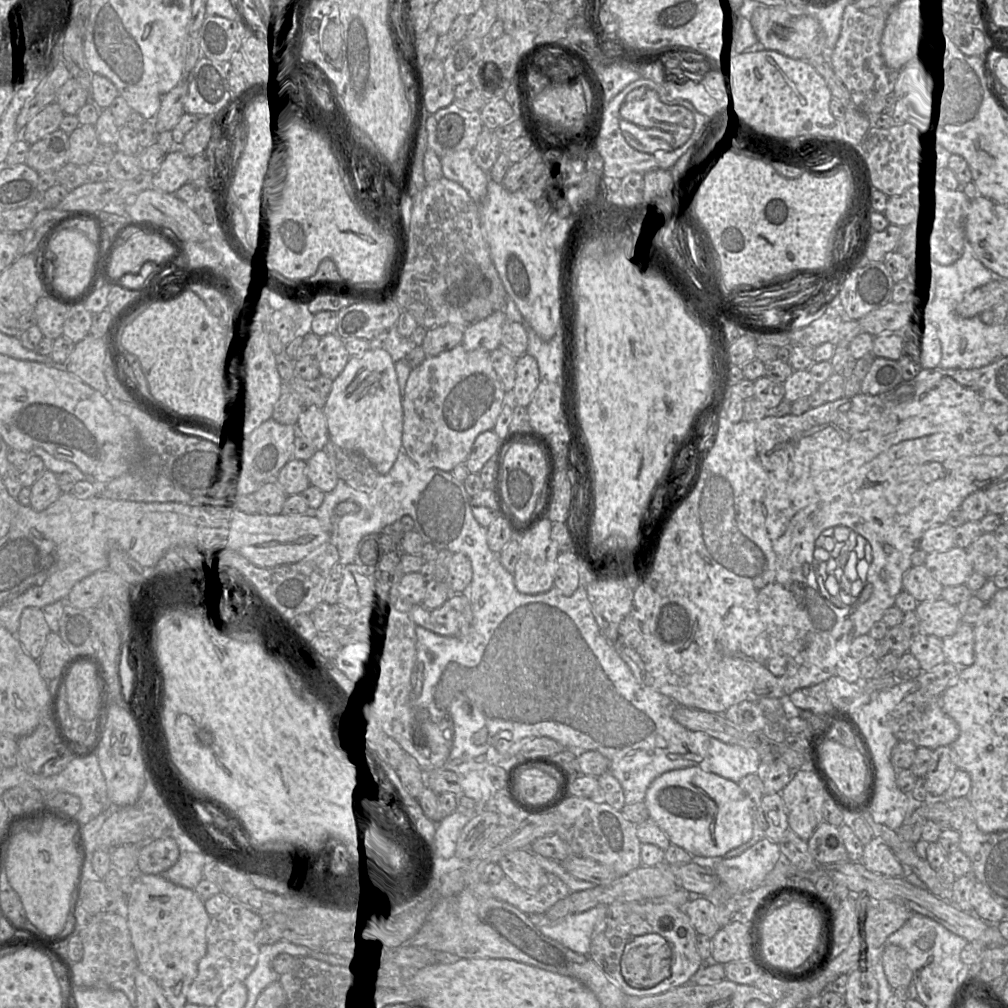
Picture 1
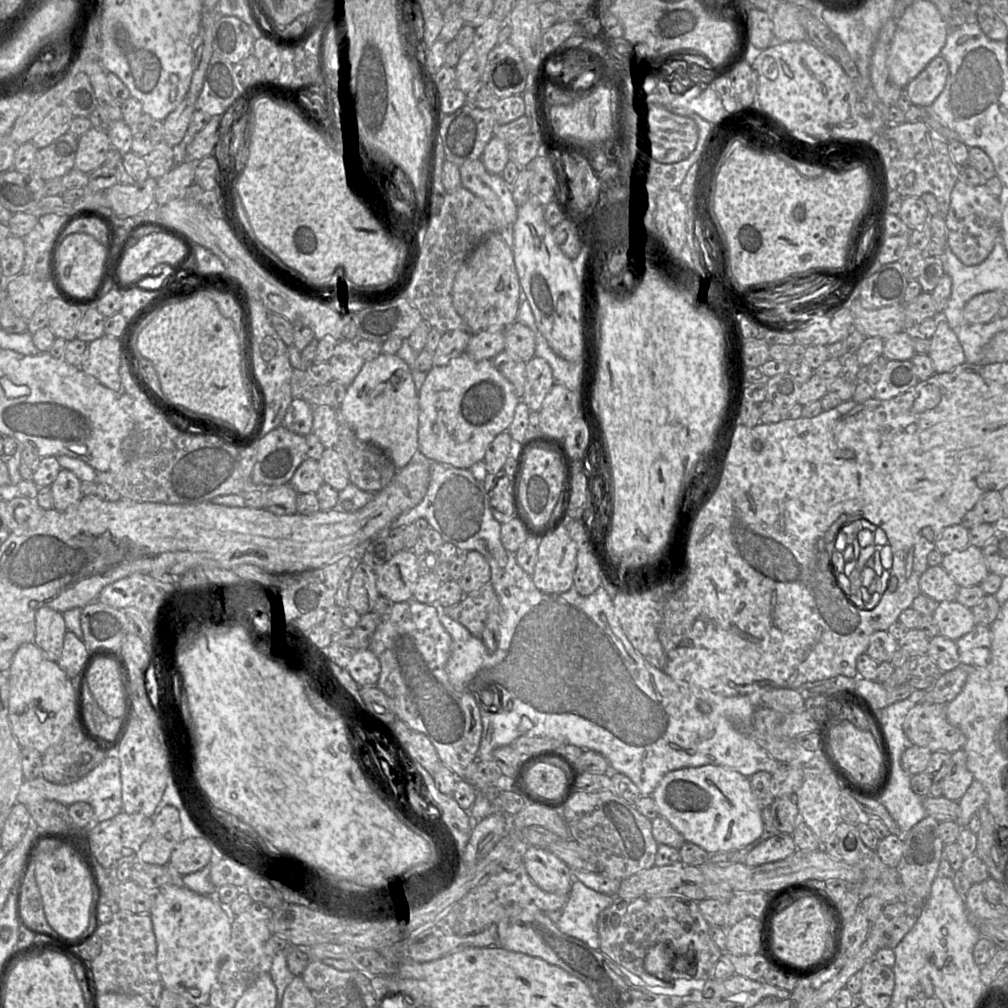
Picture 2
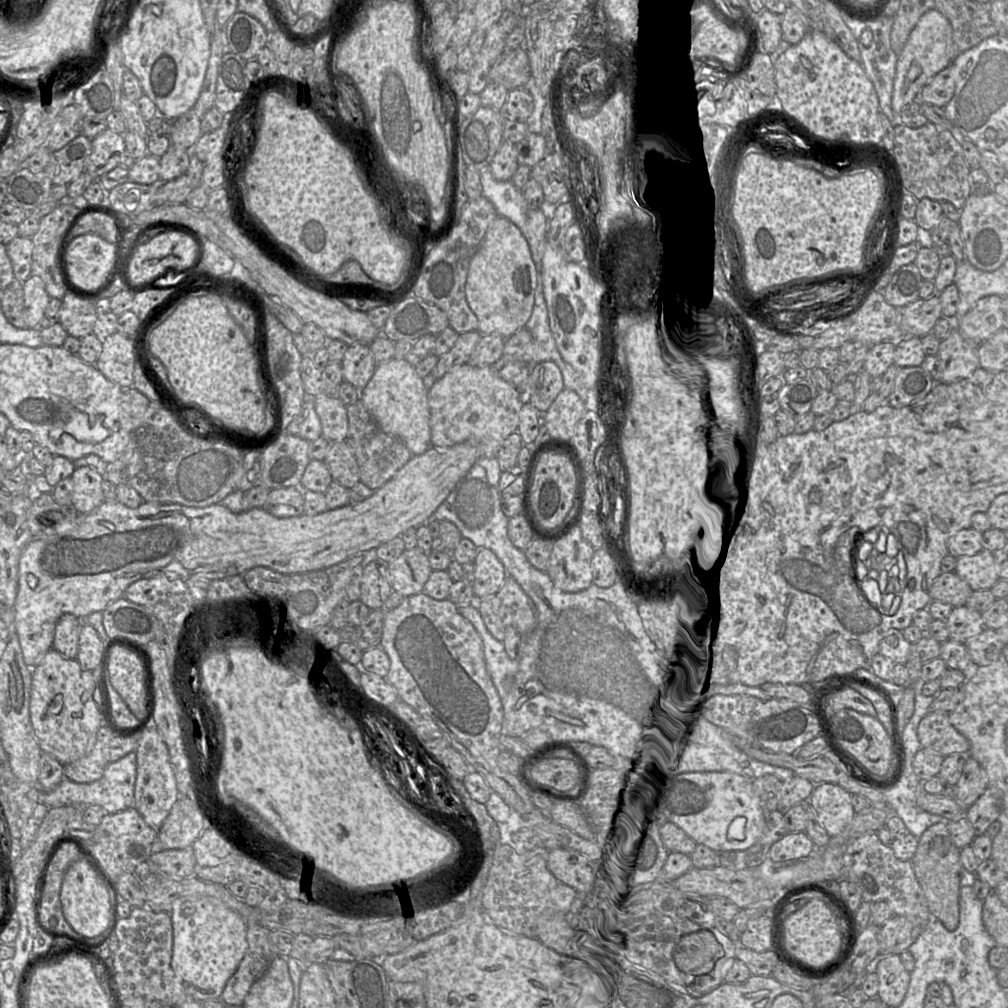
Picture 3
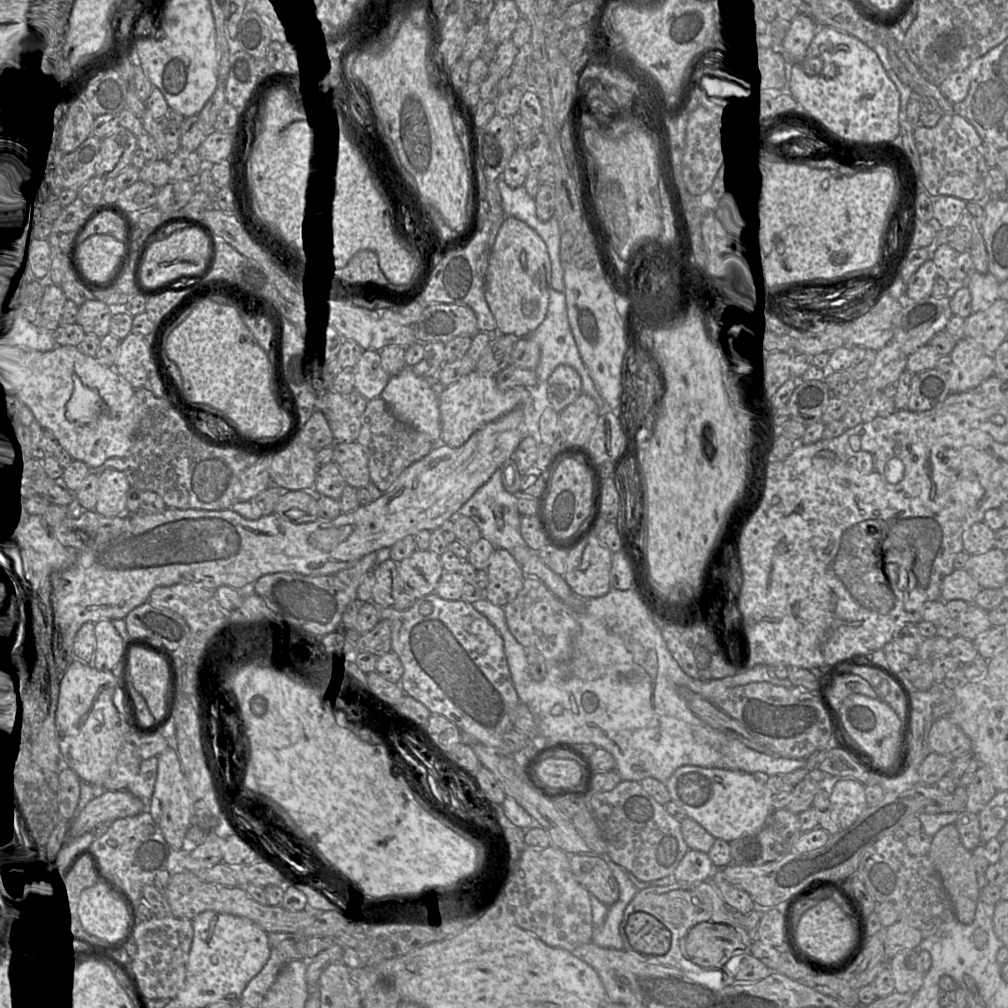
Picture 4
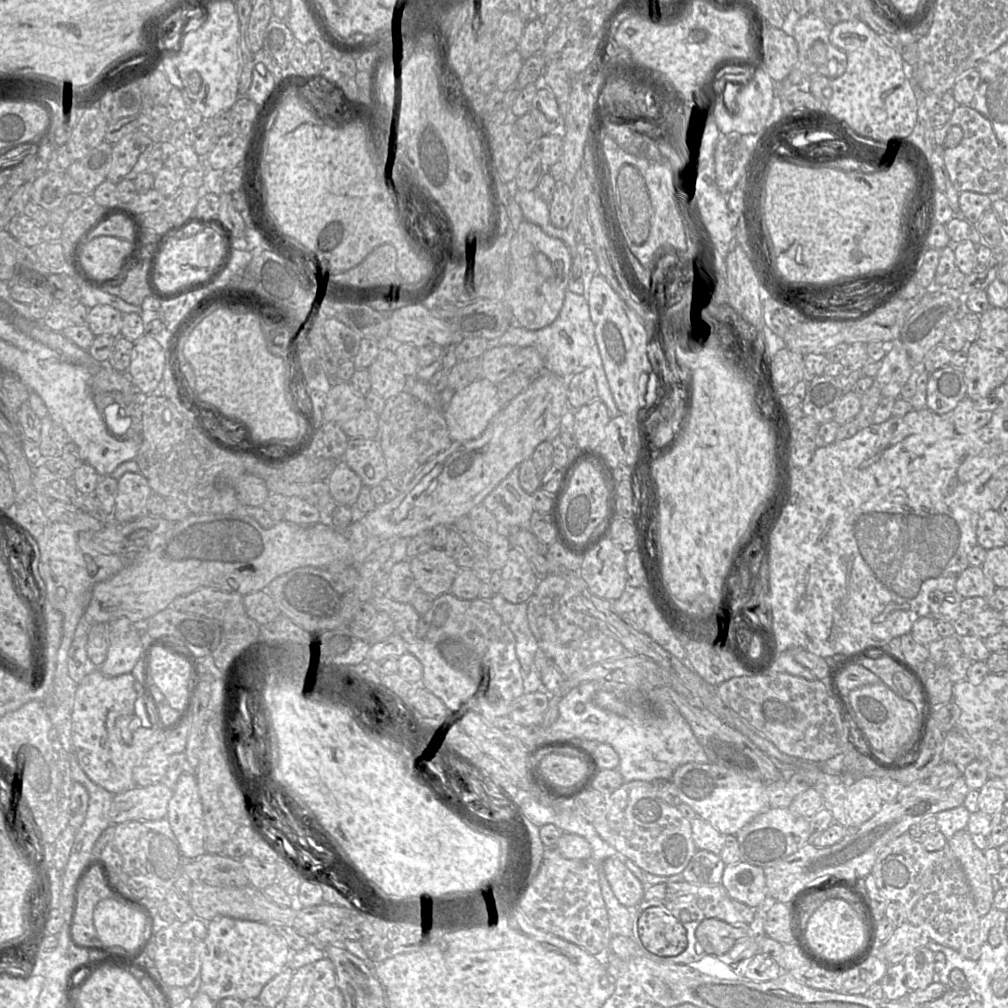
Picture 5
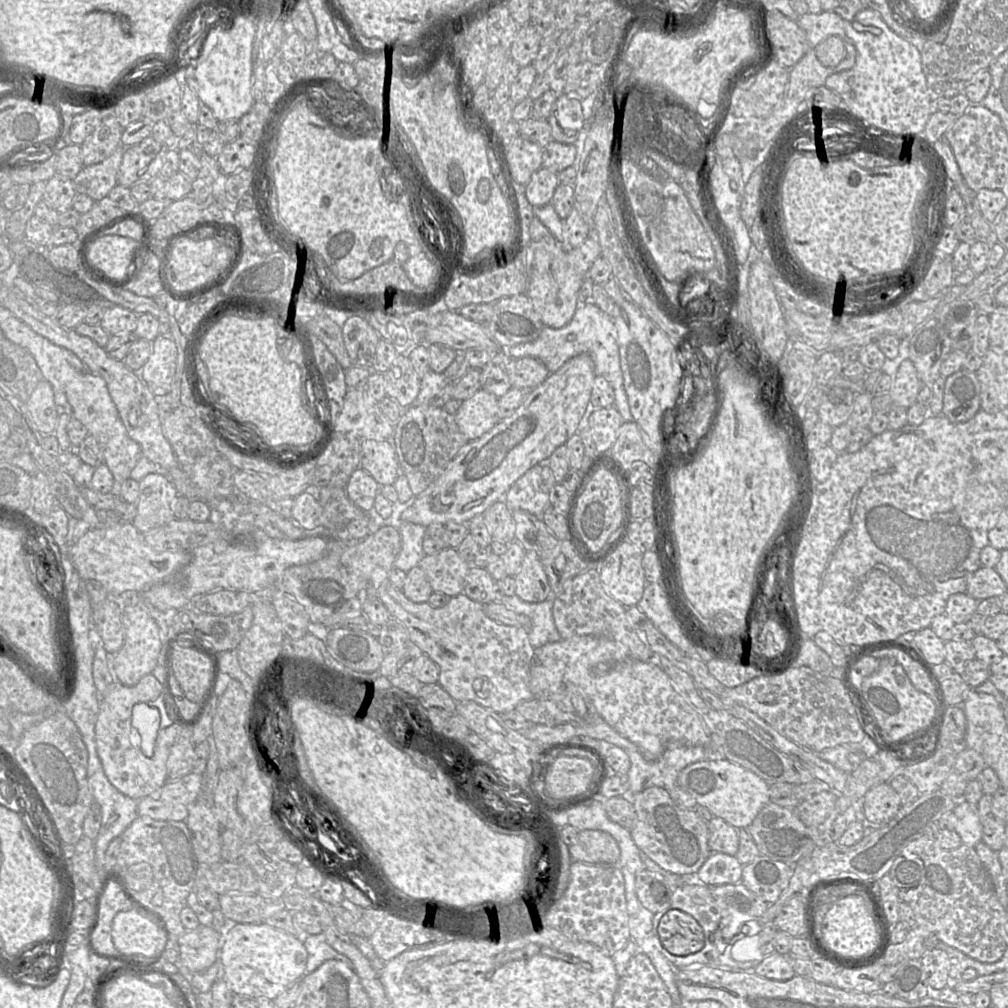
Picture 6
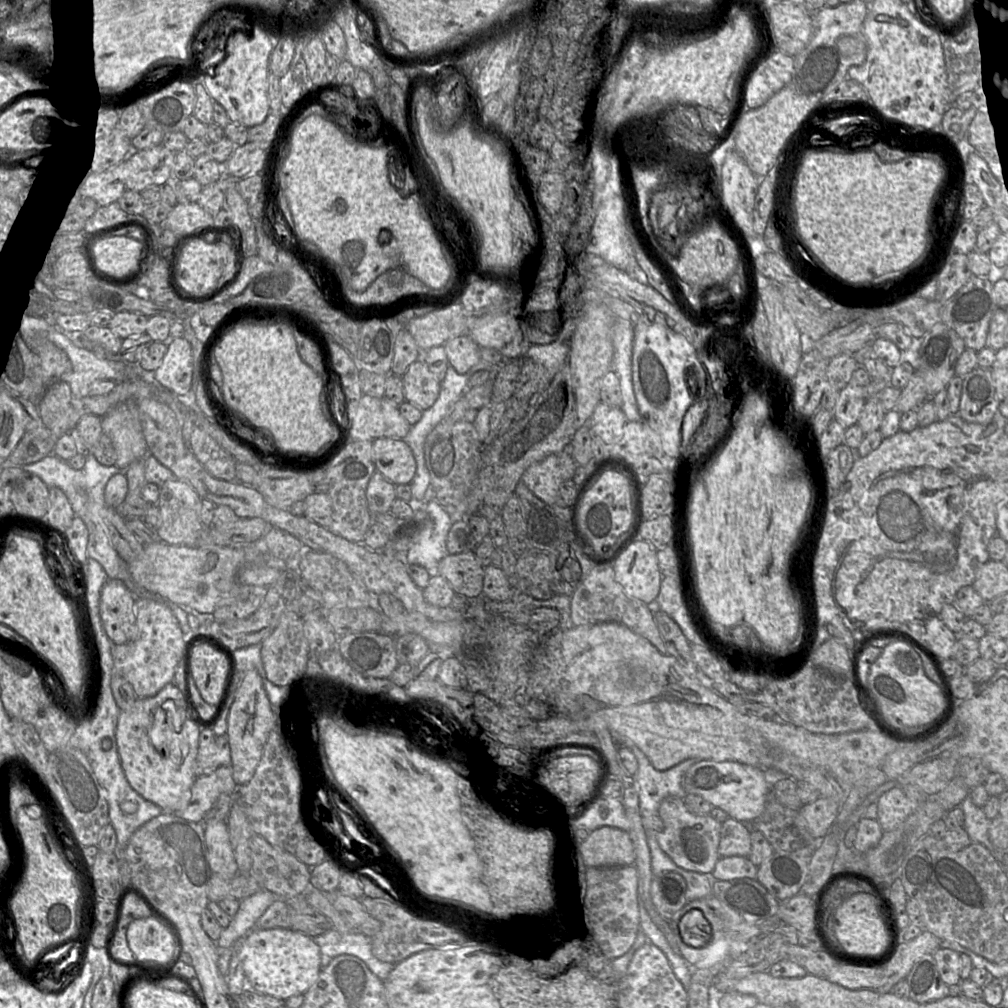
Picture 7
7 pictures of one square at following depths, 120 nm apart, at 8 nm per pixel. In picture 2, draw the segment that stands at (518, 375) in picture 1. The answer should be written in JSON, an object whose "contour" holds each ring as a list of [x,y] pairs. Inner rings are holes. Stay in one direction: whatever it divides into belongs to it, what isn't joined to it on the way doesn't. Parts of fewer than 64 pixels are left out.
{"contour":[[[534,356],[525,364],[525,385],[521,402],[539,412],[542,402],[554,385],[552,370],[542,358]]]}

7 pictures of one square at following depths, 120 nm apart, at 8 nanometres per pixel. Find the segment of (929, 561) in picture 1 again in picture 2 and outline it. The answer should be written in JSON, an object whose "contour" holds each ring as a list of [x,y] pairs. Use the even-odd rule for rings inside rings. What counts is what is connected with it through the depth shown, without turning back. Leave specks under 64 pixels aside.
{"contour":[[[972,545],[944,555],[940,566],[960,587],[980,585],[990,573],[982,549]]]}

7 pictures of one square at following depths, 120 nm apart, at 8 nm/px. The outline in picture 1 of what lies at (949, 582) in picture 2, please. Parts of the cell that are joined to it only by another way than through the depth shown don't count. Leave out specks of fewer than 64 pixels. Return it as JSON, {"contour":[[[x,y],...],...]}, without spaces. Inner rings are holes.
{"contour":[[[924,565],[910,566],[901,585],[902,591],[910,593],[918,603],[941,598],[944,587]]]}

